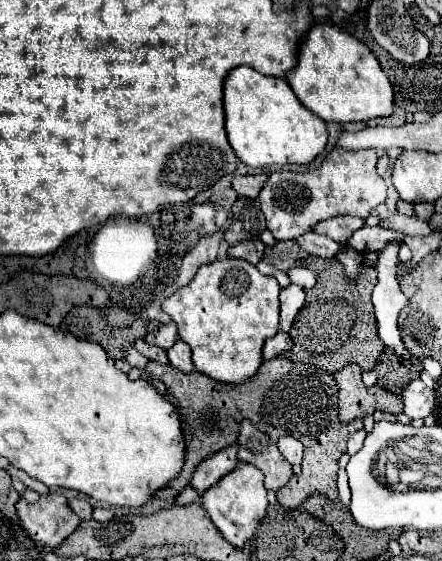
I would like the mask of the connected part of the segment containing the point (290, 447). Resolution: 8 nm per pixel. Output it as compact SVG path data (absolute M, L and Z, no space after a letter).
M281 437L279 441L277 441L277 445L279 445L279 451L283 453L283 457L289 461L289 463L294 465L300 465L303 460L303 443L301 441L297 441L295 437Z

